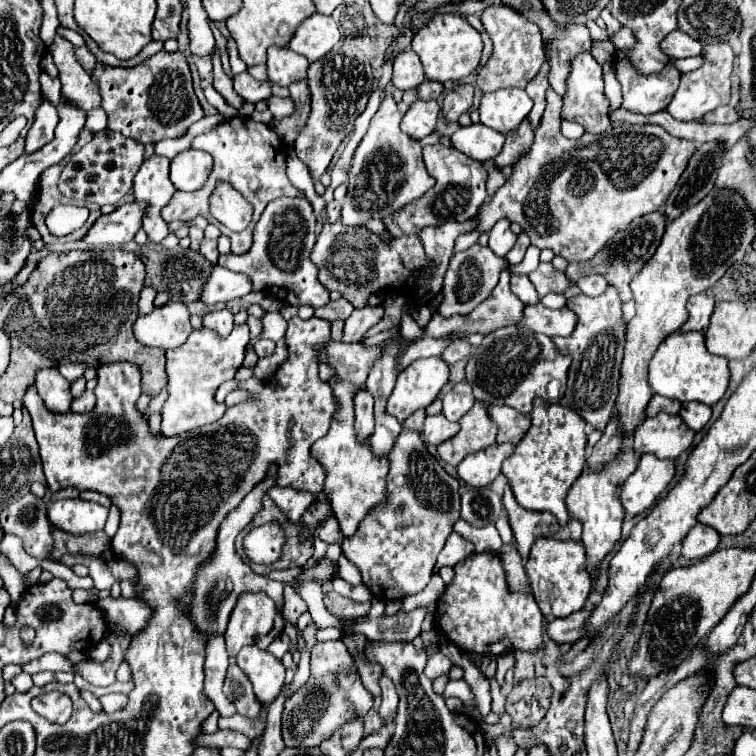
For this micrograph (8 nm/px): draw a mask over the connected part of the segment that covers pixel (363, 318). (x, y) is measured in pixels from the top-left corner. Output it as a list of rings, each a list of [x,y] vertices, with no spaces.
[[[381,304],[377,306],[365,306],[355,310],[347,320],[345,320],[345,332],[343,332],[343,342],[357,342],[365,336],[369,328],[373,328],[385,314],[385,308]]]

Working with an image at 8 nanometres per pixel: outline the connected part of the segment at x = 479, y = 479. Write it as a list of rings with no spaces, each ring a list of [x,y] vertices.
[[[493,444],[485,450],[473,452],[457,466],[459,478],[465,480],[469,486],[481,488],[489,486],[499,474],[503,460],[513,452],[513,444]]]

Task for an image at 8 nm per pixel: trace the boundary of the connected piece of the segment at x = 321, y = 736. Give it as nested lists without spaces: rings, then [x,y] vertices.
[[[357,672],[341,674],[339,678],[331,678],[331,676],[309,678],[305,686],[285,702],[285,712],[283,712],[285,746],[293,746],[293,748],[319,746],[325,738],[333,734],[333,730],[337,730],[357,712],[365,716],[371,706],[373,706],[373,694],[361,684]]]

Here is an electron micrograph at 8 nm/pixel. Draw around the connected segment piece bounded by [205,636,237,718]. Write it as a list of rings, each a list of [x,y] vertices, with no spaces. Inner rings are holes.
[[[211,636],[207,642],[207,656],[205,656],[205,694],[215,704],[217,712],[229,718],[229,716],[235,716],[237,710],[221,692],[225,672],[227,672],[225,640],[221,636]]]

